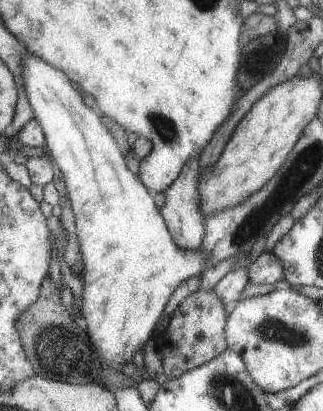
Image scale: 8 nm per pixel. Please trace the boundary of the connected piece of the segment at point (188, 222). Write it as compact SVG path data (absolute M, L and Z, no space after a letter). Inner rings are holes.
M192 157L182 169L181 175L163 192L166 198L161 214L168 231L172 234L176 245L186 251L200 249L205 233L205 217L200 213L200 195L198 195L199 157Z

